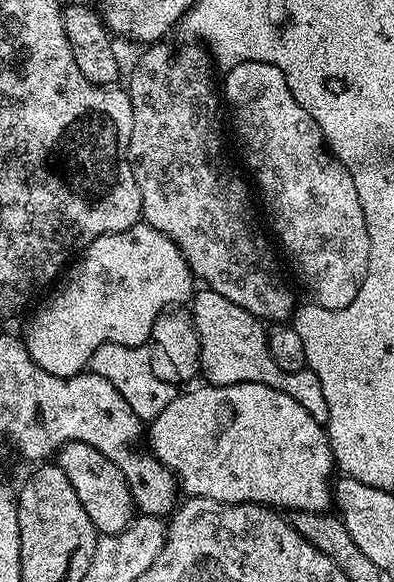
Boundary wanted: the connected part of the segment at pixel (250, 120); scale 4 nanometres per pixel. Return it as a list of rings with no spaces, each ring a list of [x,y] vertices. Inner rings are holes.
[[[241,63],[229,68],[225,75],[224,99],[234,110],[234,127],[239,137],[246,139],[246,163],[254,170],[253,182],[262,186],[262,203],[266,206],[270,227],[278,234],[291,265],[306,282],[309,298],[323,311],[339,311],[352,305],[362,278],[366,276],[366,262],[370,260],[370,238],[366,232],[364,209],[352,177],[337,155],[328,149],[314,118],[302,108],[296,97],[292,97],[292,89],[276,65]]]

